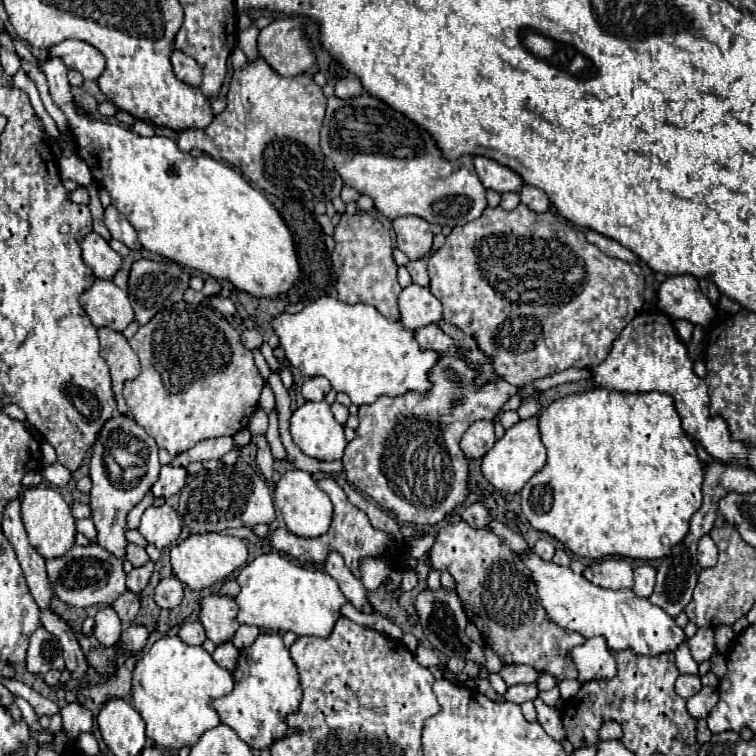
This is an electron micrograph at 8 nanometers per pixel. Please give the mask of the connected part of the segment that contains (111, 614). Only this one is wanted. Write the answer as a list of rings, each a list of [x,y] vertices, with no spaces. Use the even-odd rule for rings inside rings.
[[[104,606],[98,610],[98,614],[94,616],[96,620],[96,630],[94,630],[94,636],[100,640],[100,644],[104,646],[112,646],[118,638],[120,638],[120,618],[118,614],[114,612],[112,606]]]

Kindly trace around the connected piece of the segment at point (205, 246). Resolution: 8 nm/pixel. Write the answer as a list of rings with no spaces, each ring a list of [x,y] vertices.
[[[14,38],[18,54],[38,66],[48,80],[50,94],[54,98],[54,104],[68,116],[70,130],[74,132],[76,152],[78,156],[90,166],[92,176],[100,186],[104,184],[110,192],[112,204],[128,218],[128,222],[136,228],[140,244],[180,266],[198,270],[206,276],[212,276],[216,280],[230,282],[236,290],[246,292],[254,298],[270,298],[276,300],[276,296],[286,294],[298,280],[300,280],[300,268],[298,268],[298,256],[294,248],[292,232],[288,230],[286,222],[282,220],[280,212],[272,206],[272,202],[262,194],[260,188],[252,186],[248,180],[242,178],[240,172],[234,168],[210,158],[210,156],[190,156],[186,152],[180,152],[176,142],[164,136],[150,136],[142,138],[132,134],[128,128],[122,128],[118,124],[108,124],[102,120],[94,120],[90,116],[78,116],[76,104],[70,94],[70,84],[66,78],[66,64],[60,58],[36,58],[24,44],[22,38]]]

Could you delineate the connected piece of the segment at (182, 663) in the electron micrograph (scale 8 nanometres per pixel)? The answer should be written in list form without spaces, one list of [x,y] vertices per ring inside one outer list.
[[[164,636],[152,644],[152,648],[138,660],[134,674],[132,674],[132,706],[140,712],[140,716],[146,722],[146,736],[156,742],[156,746],[168,748],[168,750],[180,750],[184,746],[194,746],[198,738],[220,724],[220,718],[216,710],[212,708],[212,702],[232,688],[232,674],[218,666],[212,656],[202,646],[186,646],[178,636]]]

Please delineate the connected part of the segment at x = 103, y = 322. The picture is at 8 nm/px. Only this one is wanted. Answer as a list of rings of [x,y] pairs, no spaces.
[[[96,278],[94,286],[80,296],[80,304],[96,328],[122,332],[134,320],[128,292],[120,290],[110,280]]]

